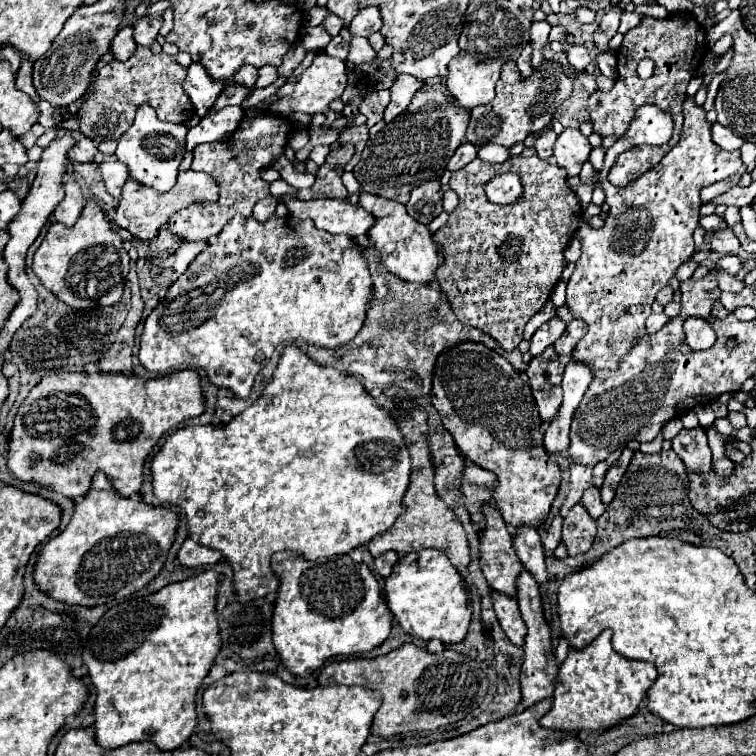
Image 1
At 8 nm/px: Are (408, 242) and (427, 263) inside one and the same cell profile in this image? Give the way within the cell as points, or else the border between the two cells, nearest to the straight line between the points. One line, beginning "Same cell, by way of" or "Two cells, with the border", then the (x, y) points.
Same cell, by way of (417, 252)

